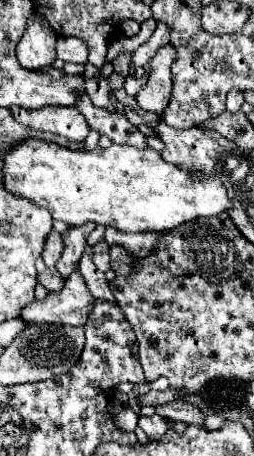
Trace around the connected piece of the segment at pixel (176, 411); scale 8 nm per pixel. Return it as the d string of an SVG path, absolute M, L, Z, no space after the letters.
M180 399L168 405L158 405L156 413L162 417L170 417L174 421L182 421L186 425L194 425L194 427L204 427L204 419L206 419L206 415L198 407Z

